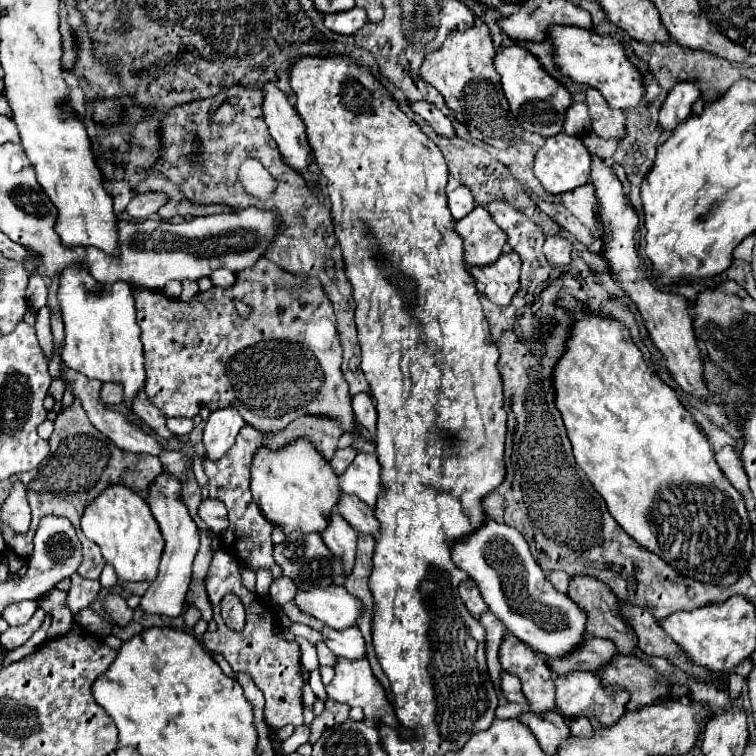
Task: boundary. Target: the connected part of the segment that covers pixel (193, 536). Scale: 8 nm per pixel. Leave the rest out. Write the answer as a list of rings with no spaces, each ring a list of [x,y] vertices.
[[[163,472],[149,488],[147,504],[151,506],[151,512],[165,538],[165,550],[161,556],[157,578],[151,582],[149,590],[143,594],[141,604],[139,604],[147,614],[161,614],[161,616],[171,616],[171,618],[175,618],[183,612],[185,594],[187,594],[187,588],[191,582],[191,566],[193,566],[193,558],[199,548],[199,528],[189,518],[187,506],[181,502],[179,490],[181,490],[181,482],[173,476],[169,476],[167,472]]]

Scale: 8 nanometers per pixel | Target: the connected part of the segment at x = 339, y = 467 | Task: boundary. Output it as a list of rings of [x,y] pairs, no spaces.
[[[349,446],[349,448],[343,448],[343,450],[337,450],[335,454],[333,454],[333,458],[329,460],[329,464],[331,464],[331,468],[335,470],[335,474],[337,476],[341,476],[343,474],[343,470],[353,462],[353,458],[357,456],[357,452]]]

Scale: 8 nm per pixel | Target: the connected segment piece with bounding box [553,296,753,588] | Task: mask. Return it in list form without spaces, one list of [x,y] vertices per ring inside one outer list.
[[[563,296],[561,304],[571,310],[575,314],[575,326],[573,326],[573,336],[567,342],[567,350],[563,354],[563,358],[557,362],[555,366],[555,392],[557,392],[557,408],[563,414],[563,422],[569,434],[569,440],[573,444],[573,456],[579,464],[579,468],[587,474],[587,478],[591,480],[591,484],[595,486],[595,490],[603,496],[603,500],[607,502],[607,508],[611,510],[611,516],[619,522],[619,526],[631,536],[635,538],[635,542],[639,542],[641,546],[645,546],[647,550],[651,550],[653,554],[659,554],[659,558],[663,558],[677,574],[695,578],[699,582],[707,582],[707,584],[715,584],[721,588],[729,588],[733,586],[743,574],[747,574],[747,566],[749,560],[753,558],[753,528],[749,522],[749,514],[745,508],[745,500],[743,496],[731,486],[731,482],[725,478],[725,474],[721,472],[721,468],[717,466],[715,460],[715,452],[705,436],[705,432],[701,430],[701,426],[695,422],[693,414],[679,402],[677,394],[673,388],[669,388],[645,362],[643,352],[633,344],[627,328],[621,322],[615,322],[611,318],[605,318],[601,314],[587,314],[579,302],[575,302],[575,298],[571,296]]]

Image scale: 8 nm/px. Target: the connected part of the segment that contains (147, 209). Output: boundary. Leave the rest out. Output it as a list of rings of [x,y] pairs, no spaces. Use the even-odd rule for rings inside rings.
[[[141,194],[129,202],[127,214],[129,214],[129,218],[145,220],[147,216],[155,214],[165,202],[167,202],[167,196],[163,196],[163,194]]]

